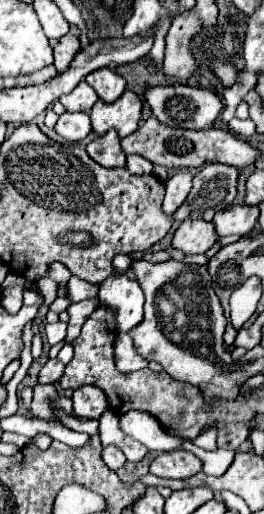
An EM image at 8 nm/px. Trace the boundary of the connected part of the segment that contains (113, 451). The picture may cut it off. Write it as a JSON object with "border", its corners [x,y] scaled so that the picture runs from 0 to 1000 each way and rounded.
{"border":[[[409,866],[409,870],[394,870],[394,877],[386,877],[386,893],[394,893],[394,901],[402,901],[424,916],[455,912],[455,909],[477,901],[470,881],[462,881],[439,866]]]}

